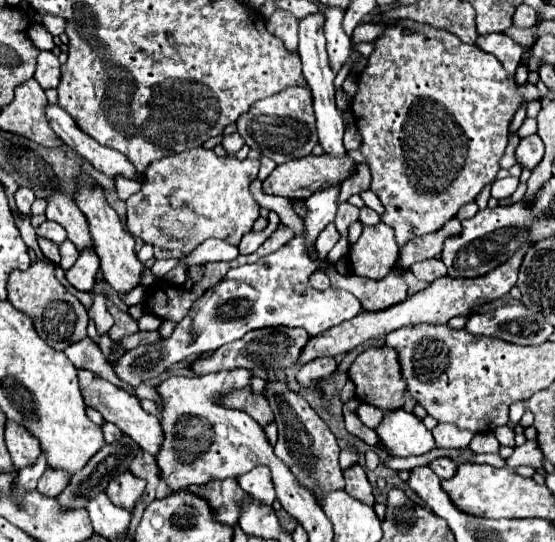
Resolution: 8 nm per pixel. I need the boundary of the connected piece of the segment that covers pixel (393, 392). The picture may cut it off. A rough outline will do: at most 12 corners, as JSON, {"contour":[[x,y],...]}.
{"contour":[[369,348],[349,368],[357,400],[393,410],[405,382],[393,348]]}

